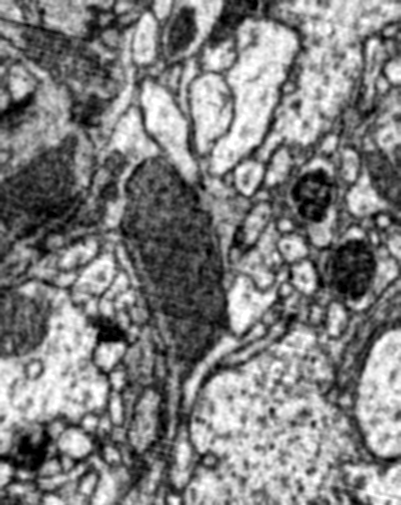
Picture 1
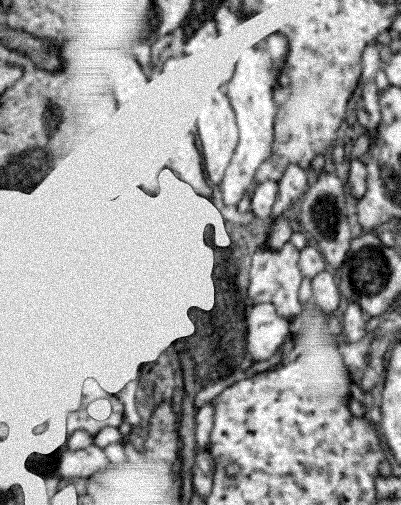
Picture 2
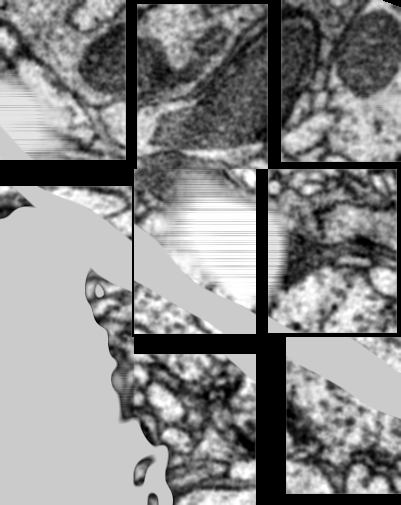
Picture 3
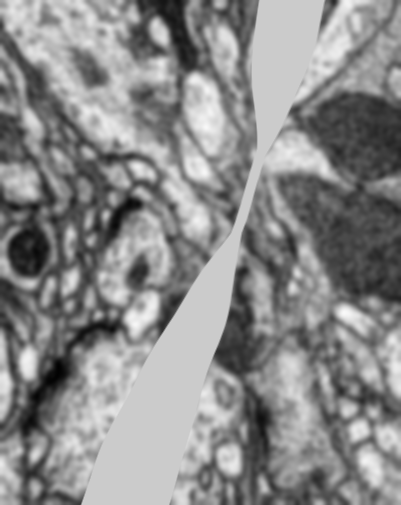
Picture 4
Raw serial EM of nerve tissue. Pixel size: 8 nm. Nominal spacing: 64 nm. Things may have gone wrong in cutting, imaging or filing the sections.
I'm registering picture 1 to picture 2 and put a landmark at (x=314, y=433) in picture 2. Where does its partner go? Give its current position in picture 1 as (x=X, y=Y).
(x=289, y=420)

